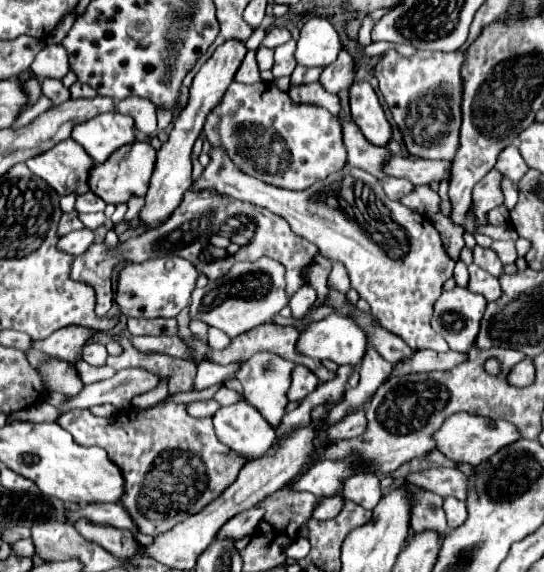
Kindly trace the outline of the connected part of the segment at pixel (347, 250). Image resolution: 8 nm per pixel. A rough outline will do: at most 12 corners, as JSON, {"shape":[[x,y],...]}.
{"shape":[[221,148],[195,190],[283,216],[345,266],[385,330],[449,350],[433,304],[455,260],[429,218],[347,166],[305,190]]}

